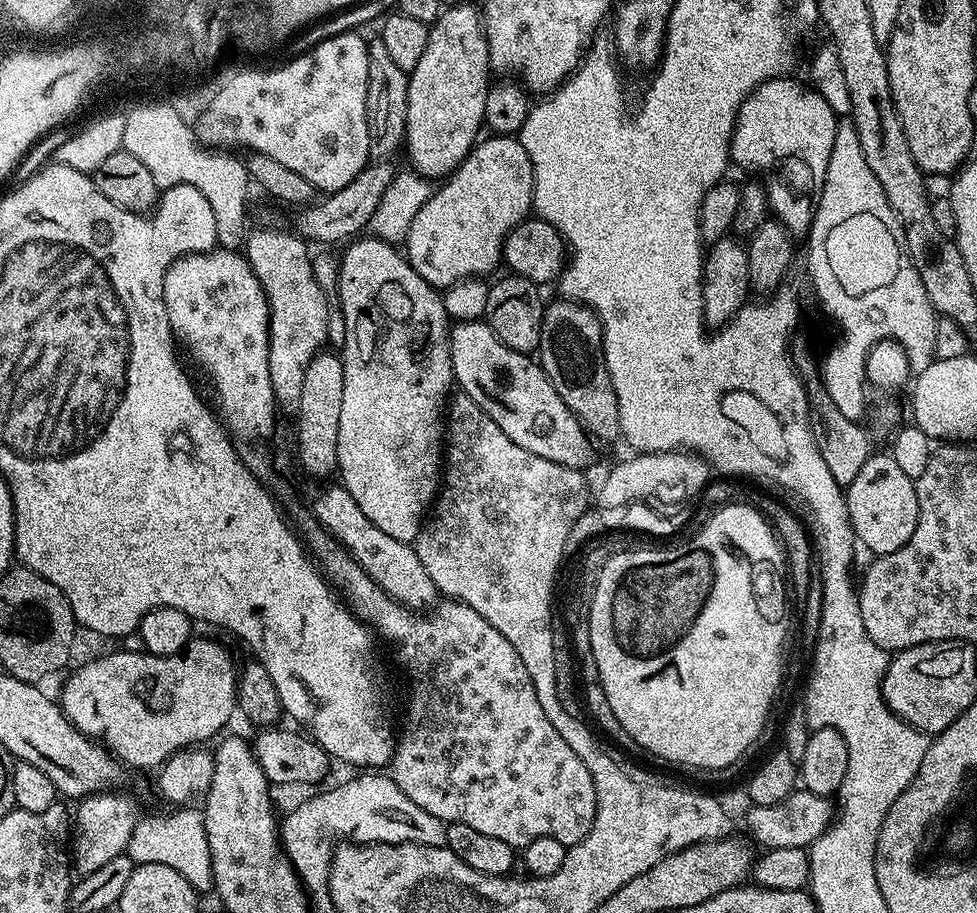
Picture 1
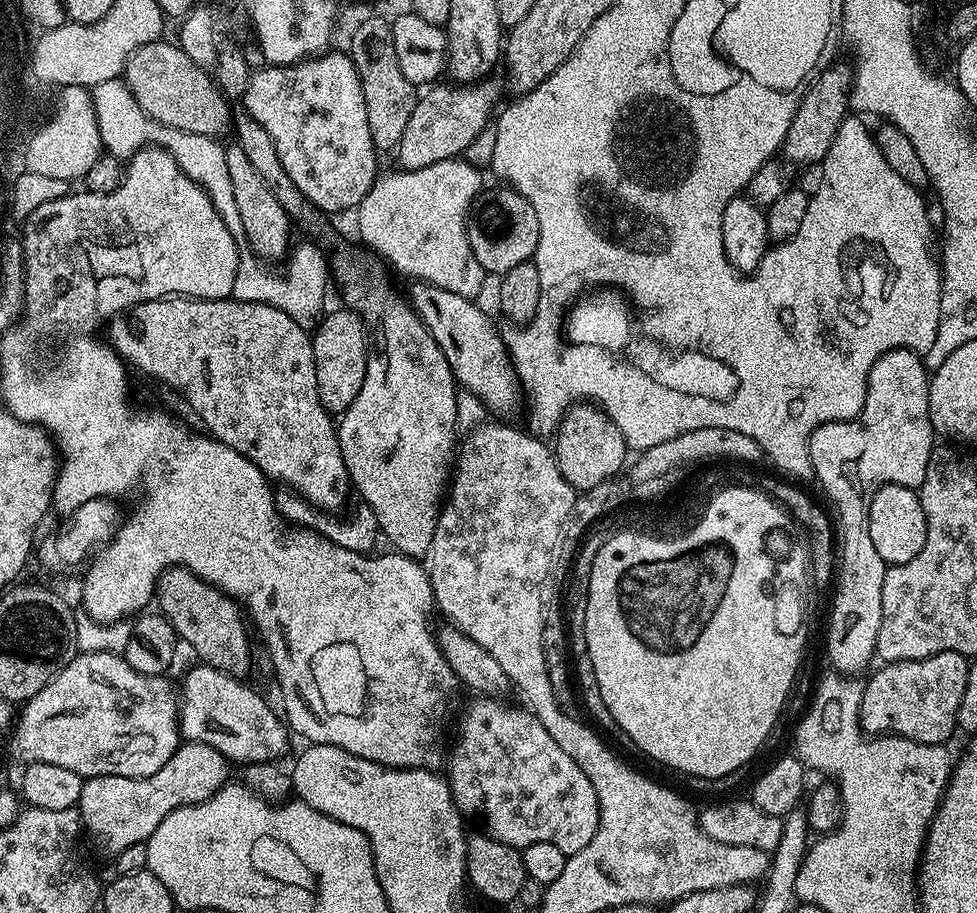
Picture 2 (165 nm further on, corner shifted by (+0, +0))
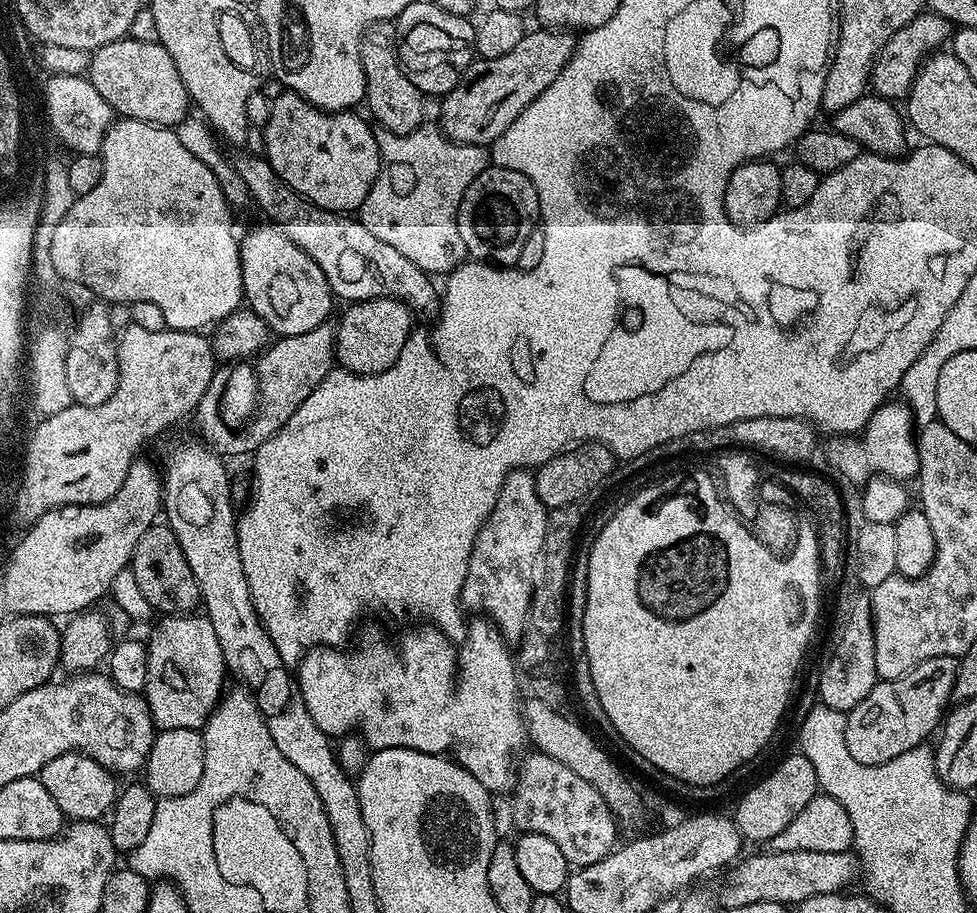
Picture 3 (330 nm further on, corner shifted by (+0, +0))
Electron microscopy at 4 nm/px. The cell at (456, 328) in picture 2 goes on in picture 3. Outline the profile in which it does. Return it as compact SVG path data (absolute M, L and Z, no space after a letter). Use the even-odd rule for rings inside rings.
M243 155L235 158L234 165L237 174L246 184L251 203L253 205L256 203L272 219L269 221L275 227L280 228L282 234L286 234L286 238L290 238L290 242L294 242L294 246L298 246L310 259L318 262L322 274L326 274L326 282L339 299L341 296L344 302L355 302L358 300L373 300L374 298L388 298L390 300L401 300L416 314L420 314L420 312L435 313L437 311L438 288L432 285L433 277L429 273L423 272L414 262L410 262L410 258L406 258L406 254L401 254L399 250L394 250L394 246L382 242L382 238L370 234L370 230L366 230L366 226L362 226L362 222L358 218L320 208L314 202L307 200L302 194L295 192L277 174L274 166L270 166L270 162L263 155Z

